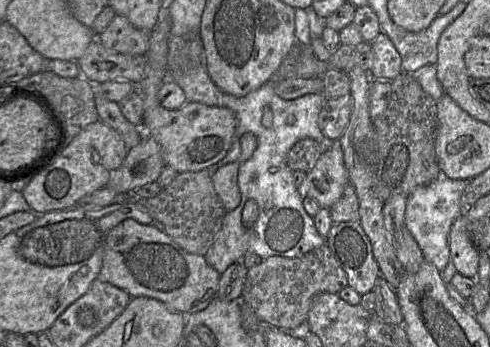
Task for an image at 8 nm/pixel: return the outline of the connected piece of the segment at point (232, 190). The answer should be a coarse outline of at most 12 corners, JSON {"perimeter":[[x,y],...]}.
{"perimeter":[[239,162],[218,168],[211,176],[226,211],[241,200]]}

